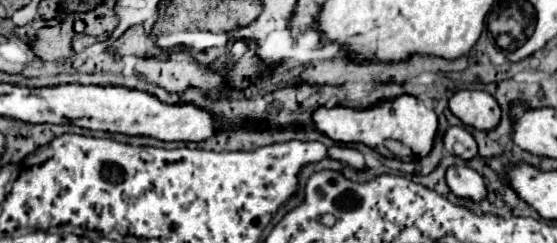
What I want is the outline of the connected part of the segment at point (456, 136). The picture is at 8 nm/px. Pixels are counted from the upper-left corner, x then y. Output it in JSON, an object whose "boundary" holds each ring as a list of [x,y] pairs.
{"boundary":[[[458,126],[448,128],[448,132],[444,134],[444,148],[452,156],[458,156],[462,160],[472,160],[474,156],[478,156],[476,140],[472,138],[472,134],[468,134],[464,128]]]}

